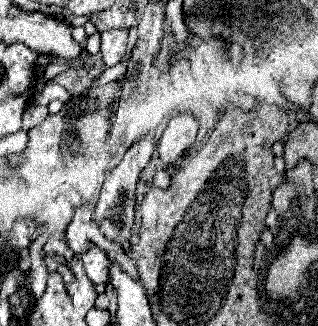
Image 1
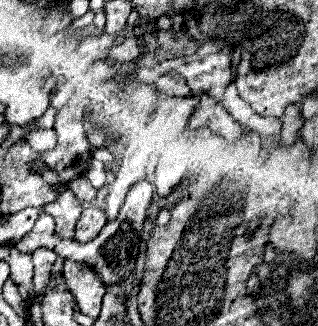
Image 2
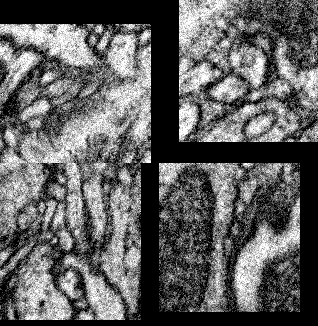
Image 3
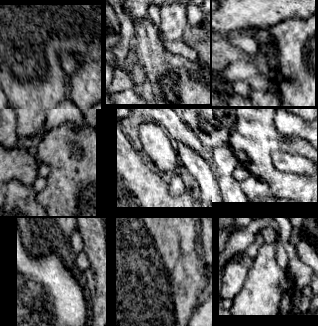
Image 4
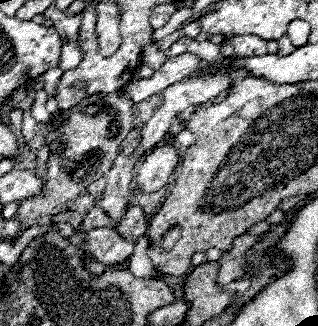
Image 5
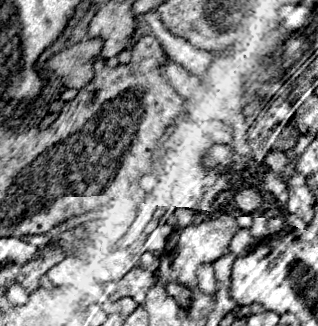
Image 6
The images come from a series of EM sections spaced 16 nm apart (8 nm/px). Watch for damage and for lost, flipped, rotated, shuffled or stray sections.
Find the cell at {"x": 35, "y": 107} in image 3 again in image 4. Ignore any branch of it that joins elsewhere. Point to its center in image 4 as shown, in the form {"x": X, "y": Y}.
{"x": 245, "y": 71}

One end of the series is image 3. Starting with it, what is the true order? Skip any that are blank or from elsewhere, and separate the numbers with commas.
3, 5, 4, 1, 6, 2

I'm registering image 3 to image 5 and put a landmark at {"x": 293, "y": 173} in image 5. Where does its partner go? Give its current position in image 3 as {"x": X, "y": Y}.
{"x": 206, "y": 260}

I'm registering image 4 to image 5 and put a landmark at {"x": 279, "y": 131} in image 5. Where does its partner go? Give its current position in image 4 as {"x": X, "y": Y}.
{"x": 149, "y": 297}

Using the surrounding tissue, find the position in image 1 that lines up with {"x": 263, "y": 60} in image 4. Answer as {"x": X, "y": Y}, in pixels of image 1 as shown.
{"x": 39, "y": 81}

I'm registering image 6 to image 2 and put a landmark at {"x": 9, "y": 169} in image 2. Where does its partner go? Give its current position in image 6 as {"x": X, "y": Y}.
{"x": 191, "y": 325}

